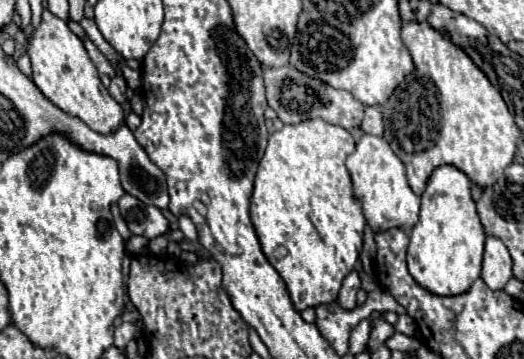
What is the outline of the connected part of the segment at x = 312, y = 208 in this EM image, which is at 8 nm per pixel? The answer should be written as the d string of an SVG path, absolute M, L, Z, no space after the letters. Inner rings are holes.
M315 118L289 124L273 132L269 136L265 156L259 162L251 196L251 220L267 260L285 280L293 306L299 312L307 306L333 302L343 278L349 274L349 270L353 270L361 252L361 232L365 228L365 220L361 214L361 202L353 194L351 178L345 168L345 160L351 152L355 152L355 140L345 128ZM305 292L307 302L301 302Z

